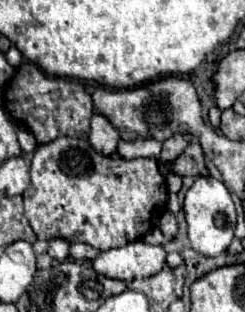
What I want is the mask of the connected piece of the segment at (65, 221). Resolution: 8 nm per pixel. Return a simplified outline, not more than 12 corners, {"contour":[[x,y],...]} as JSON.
{"contour":[[82,138],[38,146],[24,214],[100,252],[158,226],[154,158]]}

